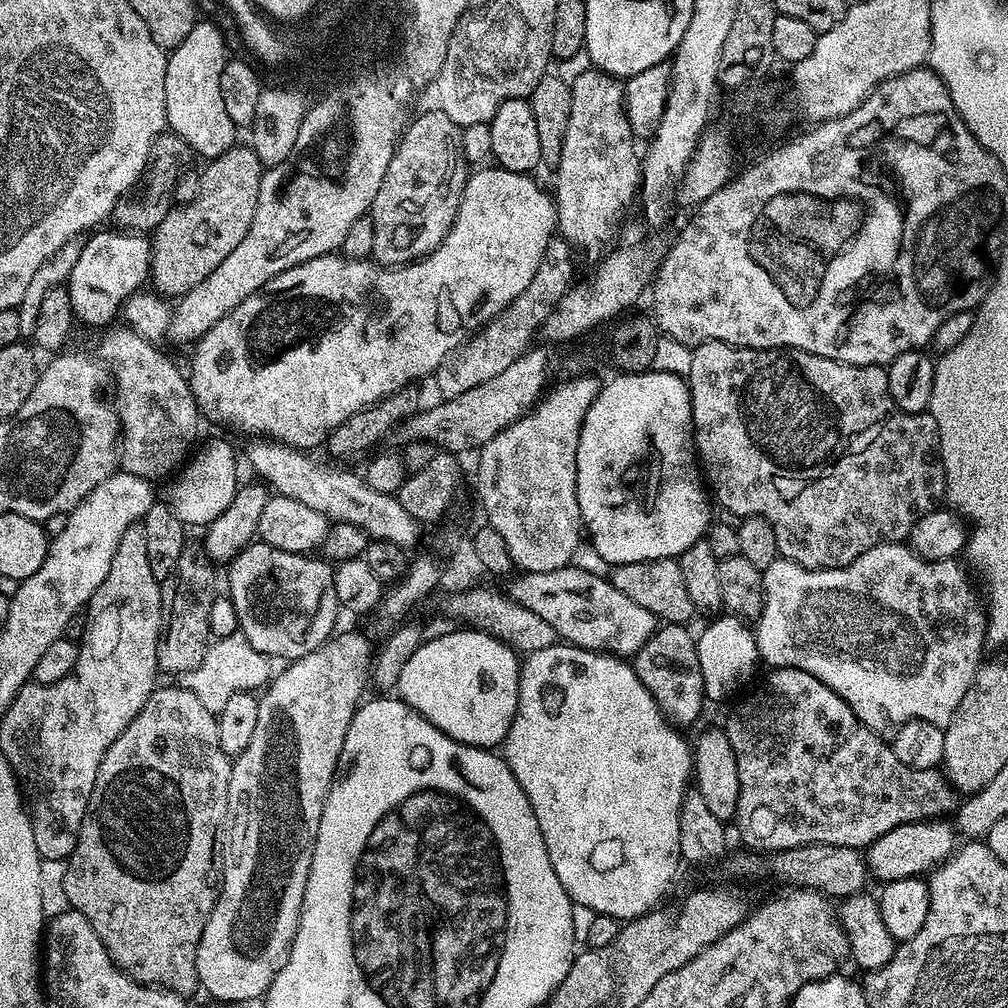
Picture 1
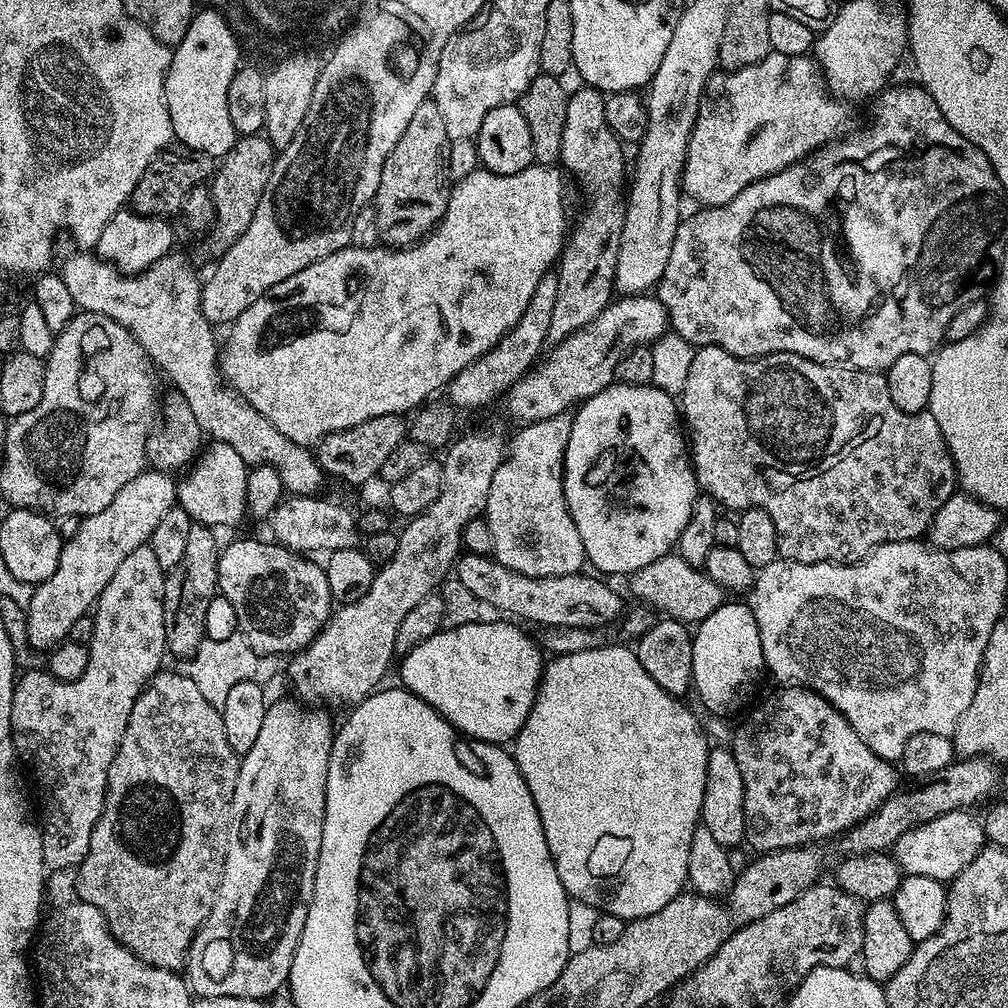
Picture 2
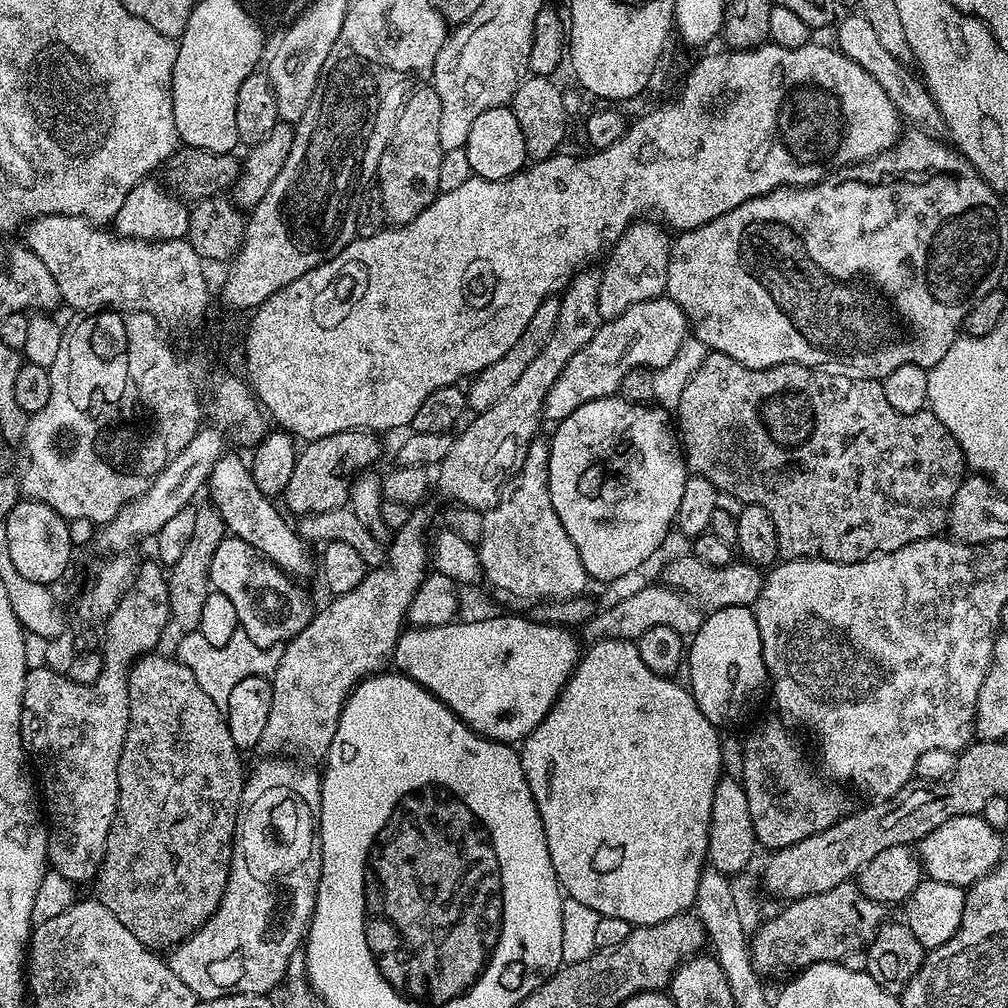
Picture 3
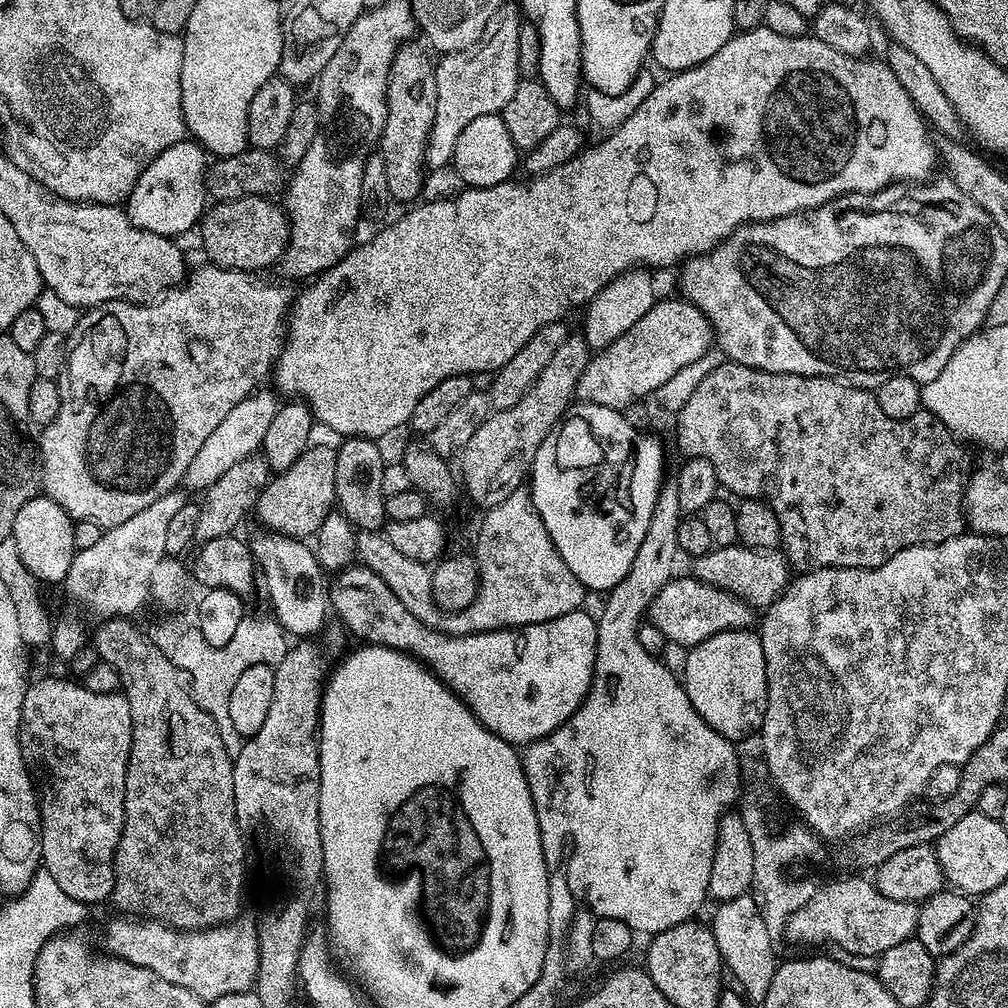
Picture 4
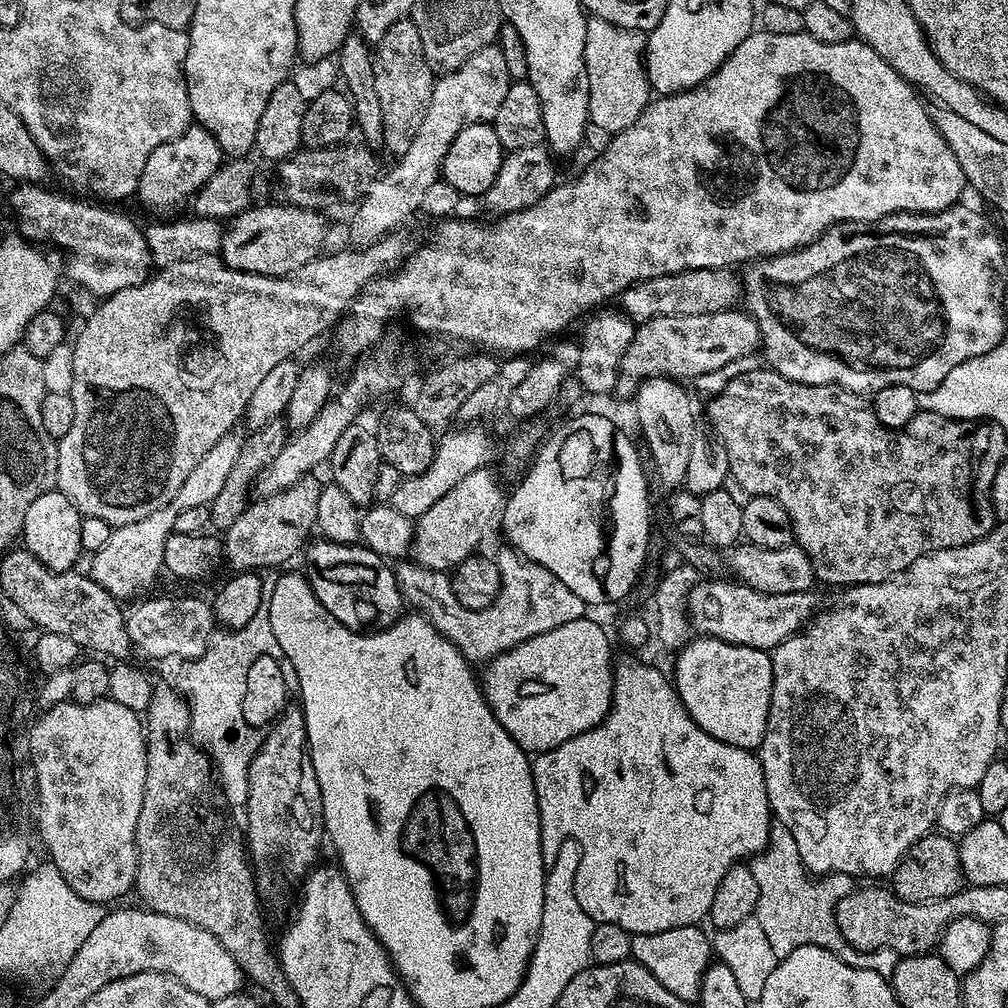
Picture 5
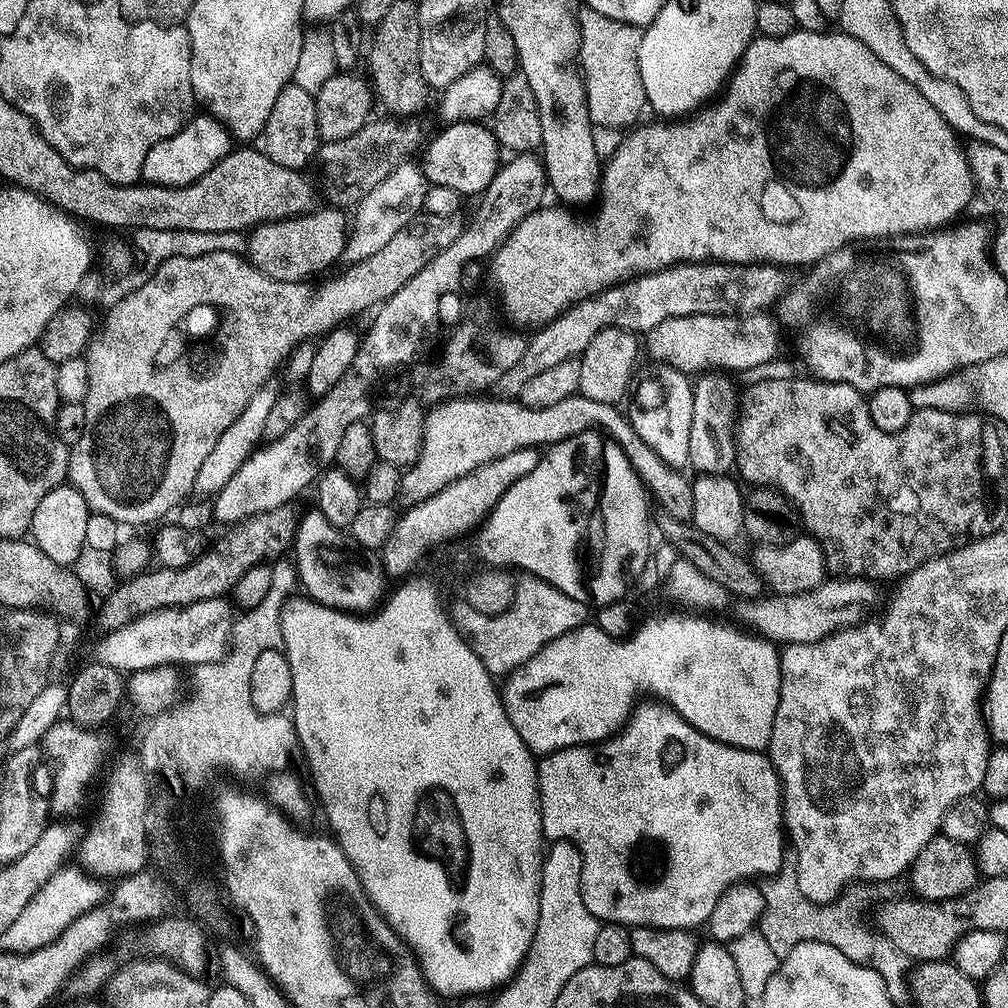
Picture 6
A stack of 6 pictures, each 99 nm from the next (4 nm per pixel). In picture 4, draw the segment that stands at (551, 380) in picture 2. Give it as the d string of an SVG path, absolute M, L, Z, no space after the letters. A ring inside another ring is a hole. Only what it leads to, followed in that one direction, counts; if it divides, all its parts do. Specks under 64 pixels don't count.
M683 298L657 299L655 306L642 314L622 338L599 349L589 359L586 370L582 370L582 378L578 378L575 399L617 410L629 408L651 397L682 367L703 358L713 344L712 323L698 306Z

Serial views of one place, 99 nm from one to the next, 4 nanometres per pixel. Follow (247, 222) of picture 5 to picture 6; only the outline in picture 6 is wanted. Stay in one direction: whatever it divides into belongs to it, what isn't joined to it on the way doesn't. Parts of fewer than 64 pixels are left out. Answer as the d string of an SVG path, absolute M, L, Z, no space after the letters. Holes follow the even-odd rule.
M332 206L327 207L317 207L309 214L293 217L291 220L276 220L273 224L261 225L260 228L253 229L248 236L248 250L246 253L252 267L257 268L271 280L280 280L283 284L299 284L307 281L308 275L316 276L319 272L326 271L335 260L339 261L344 255L346 216L344 220L343 214L340 213L343 211Z

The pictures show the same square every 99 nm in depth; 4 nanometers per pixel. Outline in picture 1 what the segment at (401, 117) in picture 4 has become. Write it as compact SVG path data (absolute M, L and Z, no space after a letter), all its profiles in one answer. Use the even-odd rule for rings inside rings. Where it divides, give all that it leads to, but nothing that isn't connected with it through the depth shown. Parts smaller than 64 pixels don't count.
M432 106L429 112L422 113L415 120L416 117L405 127L404 134L396 145L396 152L390 158L390 166L386 166L382 186L378 186L378 194L374 194L370 209L374 224L371 259L385 266L399 266L421 260L444 241L458 214L460 199L470 175L470 164L464 158L461 128L450 122L449 116L438 106Z

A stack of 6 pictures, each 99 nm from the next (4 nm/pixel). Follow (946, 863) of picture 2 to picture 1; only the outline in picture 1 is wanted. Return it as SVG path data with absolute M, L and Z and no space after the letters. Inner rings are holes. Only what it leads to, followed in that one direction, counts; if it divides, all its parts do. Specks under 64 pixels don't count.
M943 819L913 820L911 824L894 826L882 834L866 849L866 863L869 873L880 882L901 880L911 876L920 878L931 873L937 864L944 863L958 847L958 833L951 823Z

